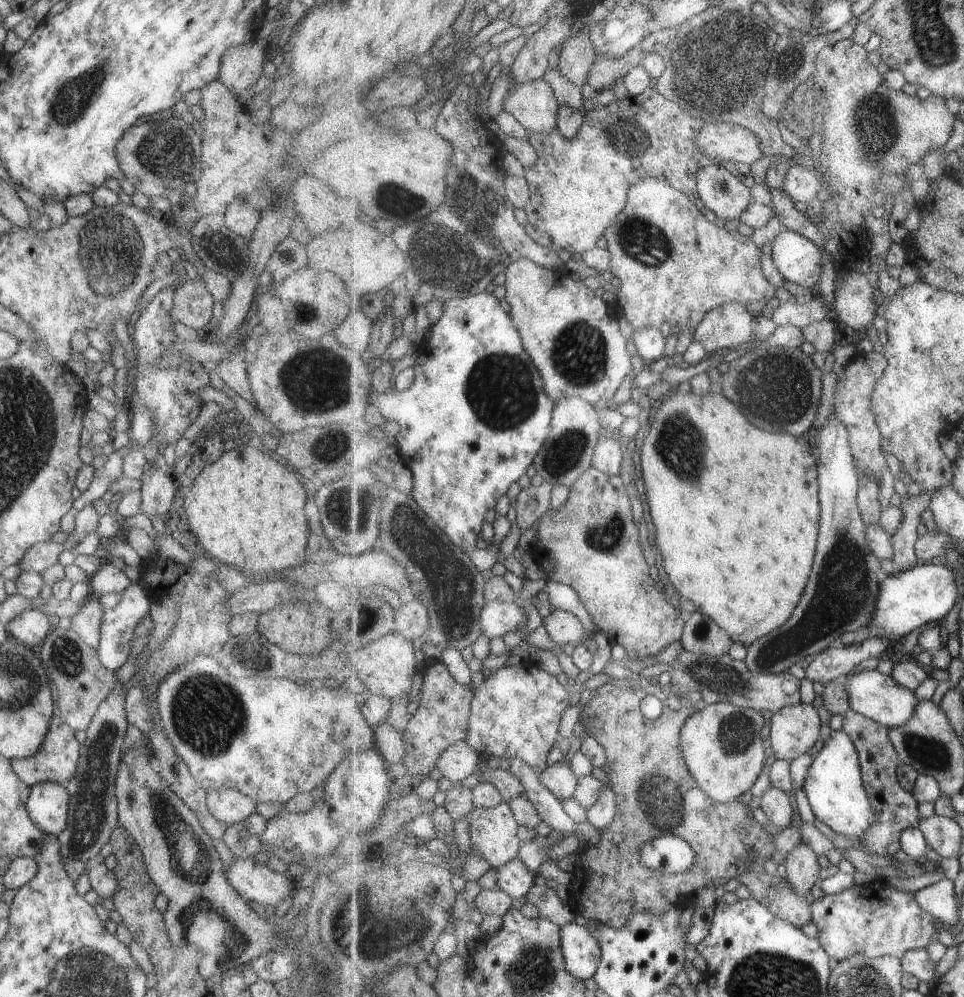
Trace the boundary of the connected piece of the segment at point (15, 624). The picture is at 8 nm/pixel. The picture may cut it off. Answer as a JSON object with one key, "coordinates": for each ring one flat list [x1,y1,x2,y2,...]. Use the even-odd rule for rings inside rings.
{"coordinates":[[24,610,6,624,6,630,16,642,31,647,41,646,52,626,47,614,40,610]]}

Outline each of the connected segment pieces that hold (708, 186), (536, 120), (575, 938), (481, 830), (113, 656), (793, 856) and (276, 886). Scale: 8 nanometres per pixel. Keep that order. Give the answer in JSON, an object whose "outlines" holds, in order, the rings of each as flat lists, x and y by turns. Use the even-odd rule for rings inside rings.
{"outlines":[[[720,164,707,166,697,174,697,178,703,207,713,210,718,217,725,218,726,221,740,219,746,208,755,202,752,183,741,179,726,166]],[[545,78,532,80,528,84,513,83,503,106,528,132,542,132,544,134,544,132,552,132,556,126,559,126,561,104,552,83]],[[569,923,563,927,562,950,565,950,567,969,583,981,598,974,603,950,587,925]],[[504,801,500,806,494,808,480,807,468,817,471,828,471,845,473,851,483,857,494,867,508,864,516,857,521,856,522,838,519,830,521,824,516,818,510,801]],[[141,582,132,583,124,592,116,594,100,595,99,601,102,604,102,619,100,622,100,642,98,644,98,656,100,662,108,670,116,671,120,668,132,650,132,640,134,639,134,626,138,620,142,620,144,614,149,614,150,596,146,593]],[[802,840,787,854,788,880,794,892,802,898,812,898,812,888,820,881,822,864,820,855]],[[234,856,233,863,226,866,224,874,230,886,247,901,256,901,264,907,278,906,286,896,294,895,297,890,294,886,298,886,285,873,278,874,254,858]]]}

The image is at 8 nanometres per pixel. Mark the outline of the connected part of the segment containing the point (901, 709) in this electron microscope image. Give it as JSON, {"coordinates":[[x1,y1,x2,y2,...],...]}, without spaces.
{"coordinates":[[877,669,865,670,850,676,846,686,848,686,850,694,852,694,850,700,852,708,856,712,864,714,864,716,868,716,868,718,872,718,876,722,881,722,881,724,885,724,891,729,900,728,902,724,910,722,914,714,916,714,918,704,921,703,915,690,910,690,906,686,900,686,898,680,894,680,894,676,884,675,882,672,878,672]]}

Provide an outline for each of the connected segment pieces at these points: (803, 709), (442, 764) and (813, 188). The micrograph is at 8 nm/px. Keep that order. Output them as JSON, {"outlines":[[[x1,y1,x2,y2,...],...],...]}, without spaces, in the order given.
{"outlines":[[[814,704,786,706,771,720,771,751,789,761,810,752,823,736,824,719]],[[467,740,453,744,448,750,439,756,439,770,443,776,460,784,462,780,470,778,478,770,480,764,480,752]],[[794,165,788,173,785,190,797,201,811,204,818,197,818,192,826,188,823,178,816,169,809,169,802,165]]]}

